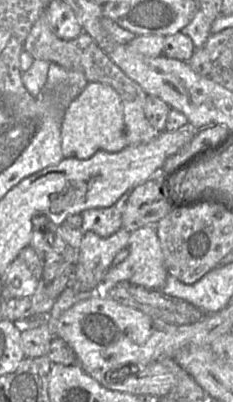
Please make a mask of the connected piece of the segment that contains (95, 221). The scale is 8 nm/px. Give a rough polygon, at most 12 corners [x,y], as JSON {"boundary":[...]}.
{"boundary":[[130,191],[106,208],[85,210],[81,230],[106,238],[122,227]]}

